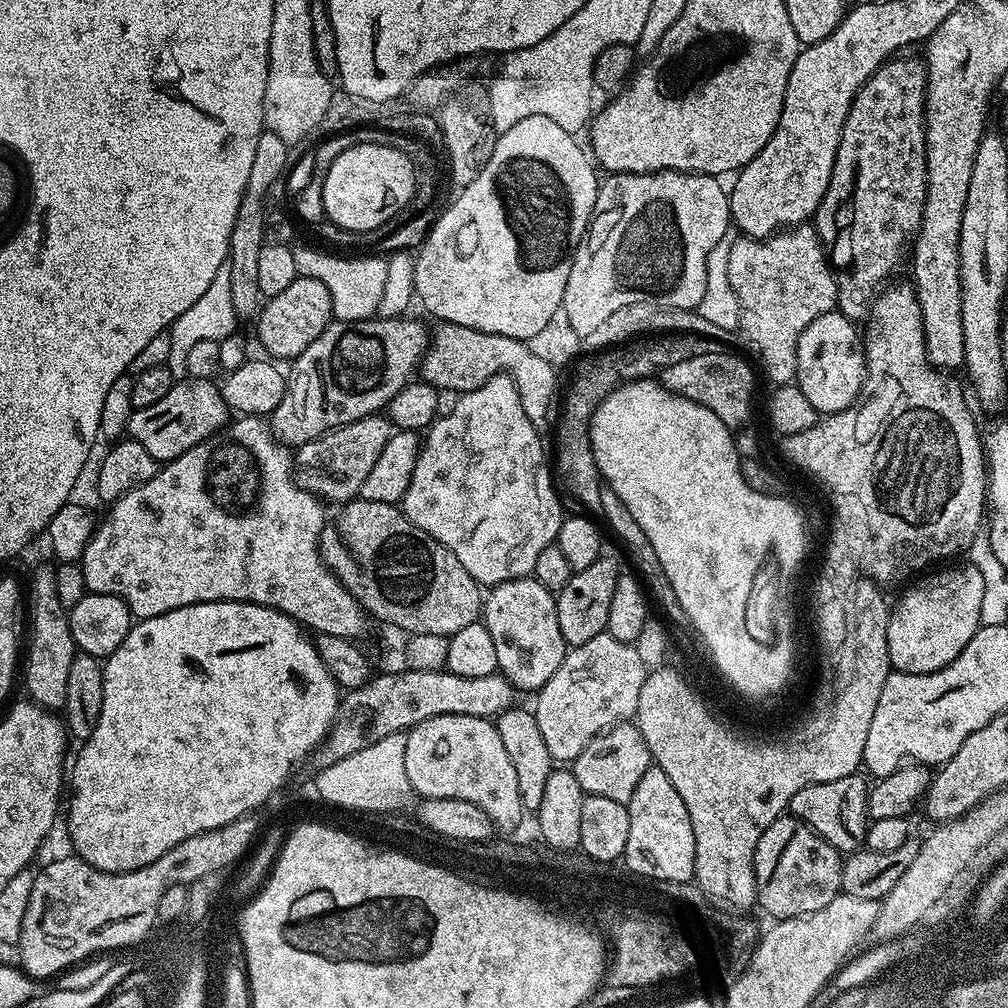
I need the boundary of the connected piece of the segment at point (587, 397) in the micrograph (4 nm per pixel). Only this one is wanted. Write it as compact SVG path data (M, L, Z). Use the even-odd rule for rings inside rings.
M633 338L623 344L618 344L603 351L596 351L591 355L585 355L579 361L580 369L572 376L572 381L568 384L568 393L564 396L564 405L560 408L560 421L556 424L556 460L554 456L554 472L559 483L564 483L563 491L569 492L572 496L577 496L588 510L599 509L602 502L602 490L605 485L598 466L594 462L594 454L590 454L592 444L586 444L586 416L590 415L590 410L596 410L600 403L608 396L606 390L610 386L620 387L620 378L626 378L622 366L626 358L638 350L645 348L645 339Z

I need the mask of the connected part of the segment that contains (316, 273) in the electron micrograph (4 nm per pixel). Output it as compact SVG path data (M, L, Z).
M310 248L294 250L297 275L312 277L322 282L330 292L333 317L338 320L356 321L371 319L378 311L385 290L388 261L385 257L358 256L344 258L327 255Z

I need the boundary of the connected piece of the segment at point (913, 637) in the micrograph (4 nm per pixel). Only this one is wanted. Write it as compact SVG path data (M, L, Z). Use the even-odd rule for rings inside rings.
M963 562L957 568L944 567L948 566L937 567L932 570L937 572L929 571L913 579L903 589L905 592L900 601L891 605L886 642L890 662L897 672L930 674L942 670L962 654L966 642L970 642L982 627L979 618L983 598L982 574L969 562Z

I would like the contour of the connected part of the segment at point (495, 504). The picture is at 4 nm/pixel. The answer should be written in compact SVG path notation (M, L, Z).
M507 374L490 378L482 386L478 386L478 390L463 393L457 400L460 401L449 412L447 409L443 415L433 420L432 425L423 433L420 452L416 455L416 465L410 474L410 486L406 486L402 501L404 516L410 518L410 522L414 522L414 526L426 530L426 534L430 534L430 538L434 538L439 544L446 546L446 550L450 550L454 554L454 558L458 558L458 562L462 562L462 566L466 566L468 573L481 586L495 586L510 582L512 579L531 577L535 570L538 554L542 553L546 547L556 543L556 535L566 515L566 509L560 505L561 493L554 483L554 472L550 467L549 457L548 460L544 457L544 444L540 441L539 434L536 433L539 432L537 425L532 424L530 418L526 418L526 410L522 406L522 398L518 394L516 383Z

